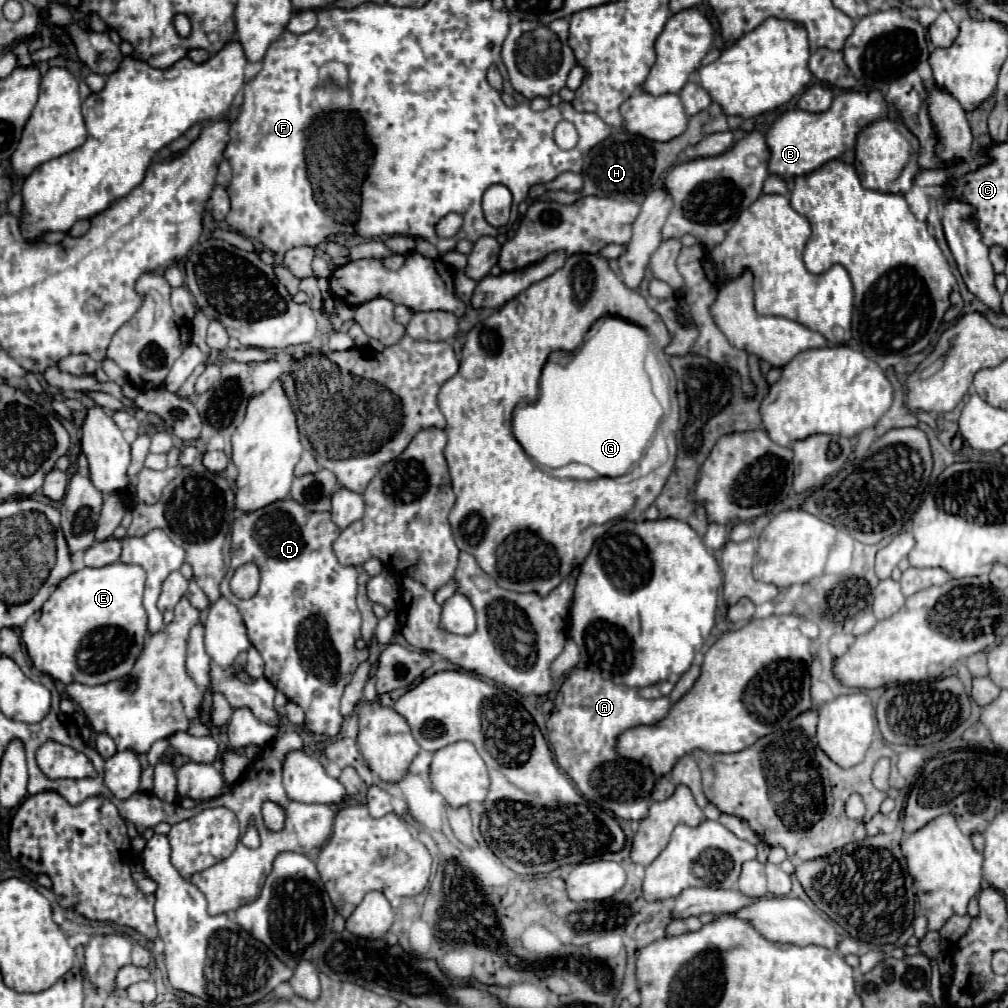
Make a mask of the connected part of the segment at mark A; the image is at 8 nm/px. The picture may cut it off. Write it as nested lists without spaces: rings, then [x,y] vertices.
[[[574,668],[564,680],[554,702],[556,708],[546,722],[554,756],[556,760],[560,756],[558,764],[570,774],[584,798],[610,810],[614,816],[628,820],[644,820],[648,816],[656,776],[648,766],[622,758],[616,752],[618,736],[636,726],[656,724],[666,718],[670,710],[670,700],[666,696],[644,700],[636,694],[634,688],[620,688],[592,670]]]

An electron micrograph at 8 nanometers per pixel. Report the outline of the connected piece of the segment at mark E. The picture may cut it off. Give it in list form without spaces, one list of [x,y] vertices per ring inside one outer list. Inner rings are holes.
[[[114,562],[102,568],[82,568],[64,578],[52,592],[52,596],[44,602],[44,606],[36,614],[32,614],[22,628],[22,642],[26,644],[32,664],[40,672],[50,674],[62,684],[80,682],[88,686],[98,686],[128,674],[132,670],[132,664],[140,656],[148,634],[148,620],[142,606],[144,582],[146,572],[140,566],[122,562]]]

